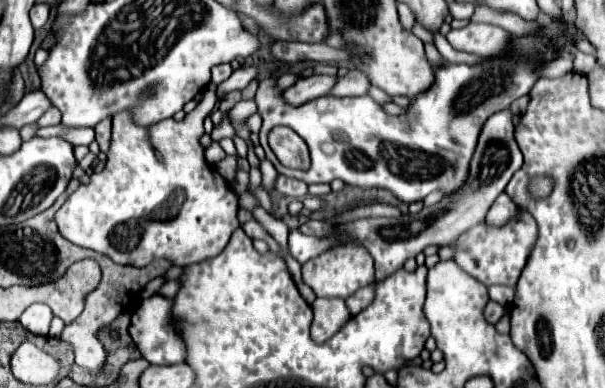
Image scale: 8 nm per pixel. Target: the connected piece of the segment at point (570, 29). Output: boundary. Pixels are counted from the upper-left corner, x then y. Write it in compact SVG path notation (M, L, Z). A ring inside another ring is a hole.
M557 18L549 22L547 26L541 26L537 34L531 36L511 36L509 46L503 54L493 56L493 58L483 58L479 64L469 66L469 64L453 64L445 62L441 66L435 66L435 80L431 88L425 92L417 94L407 112L401 116L389 116L383 112L383 108L371 98L371 96L361 96L361 98L327 98L321 96L319 100L311 100L311 104L303 104L299 108L287 108L283 100L279 100L281 90L275 86L275 78L269 77L259 82L259 90L255 94L255 102L259 106L259 114L263 118L261 126L261 146L267 154L267 158L273 162L279 174L307 180L307 184L317 184L317 182L333 182L335 178L343 180L349 186L359 186L359 188L383 188L389 190L397 200L405 204L413 204L423 200L429 192L441 190L443 196L455 194L463 188L469 176L469 166L471 158L477 146L477 138L481 132L481 126L485 120L499 110L509 108L509 104L533 88L533 84L539 78L539 68L545 62L551 62L559 56L569 56L575 50L577 40L581 40L581 32L575 26L573 18ZM273 126L289 126L293 128L309 146L311 152L311 168L307 172L301 170L289 170L285 168L273 150L267 144L267 134Z

